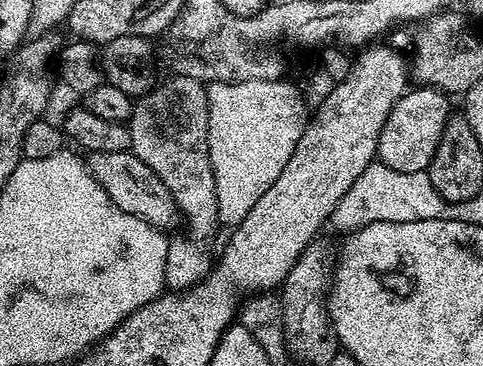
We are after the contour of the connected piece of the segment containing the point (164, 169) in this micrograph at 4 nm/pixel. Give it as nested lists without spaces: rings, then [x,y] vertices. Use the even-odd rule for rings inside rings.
[[[172,75],[169,78],[134,103],[127,125],[130,130],[130,151],[165,183],[180,215],[186,218],[185,235],[169,242],[164,272],[164,285],[170,291],[186,291],[192,285],[202,283],[211,271],[210,242],[221,221],[216,178],[208,150],[206,85],[184,76]]]

